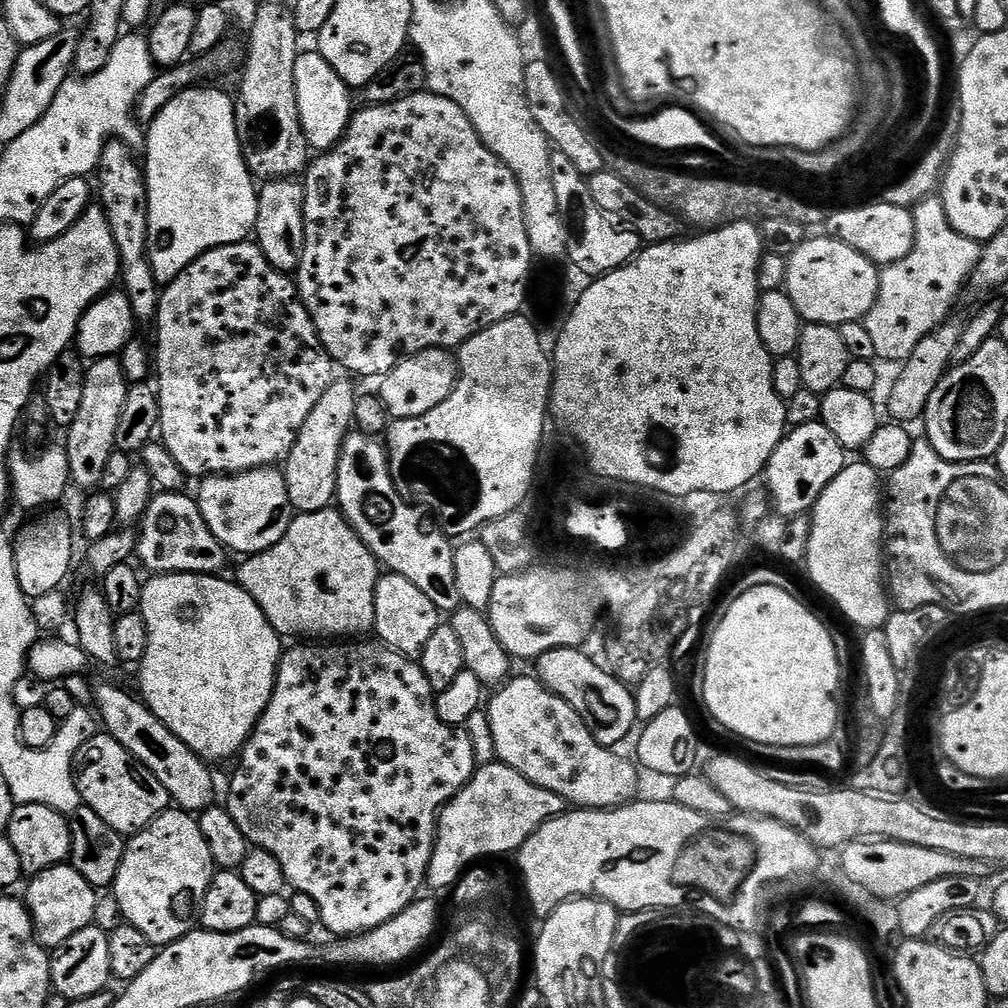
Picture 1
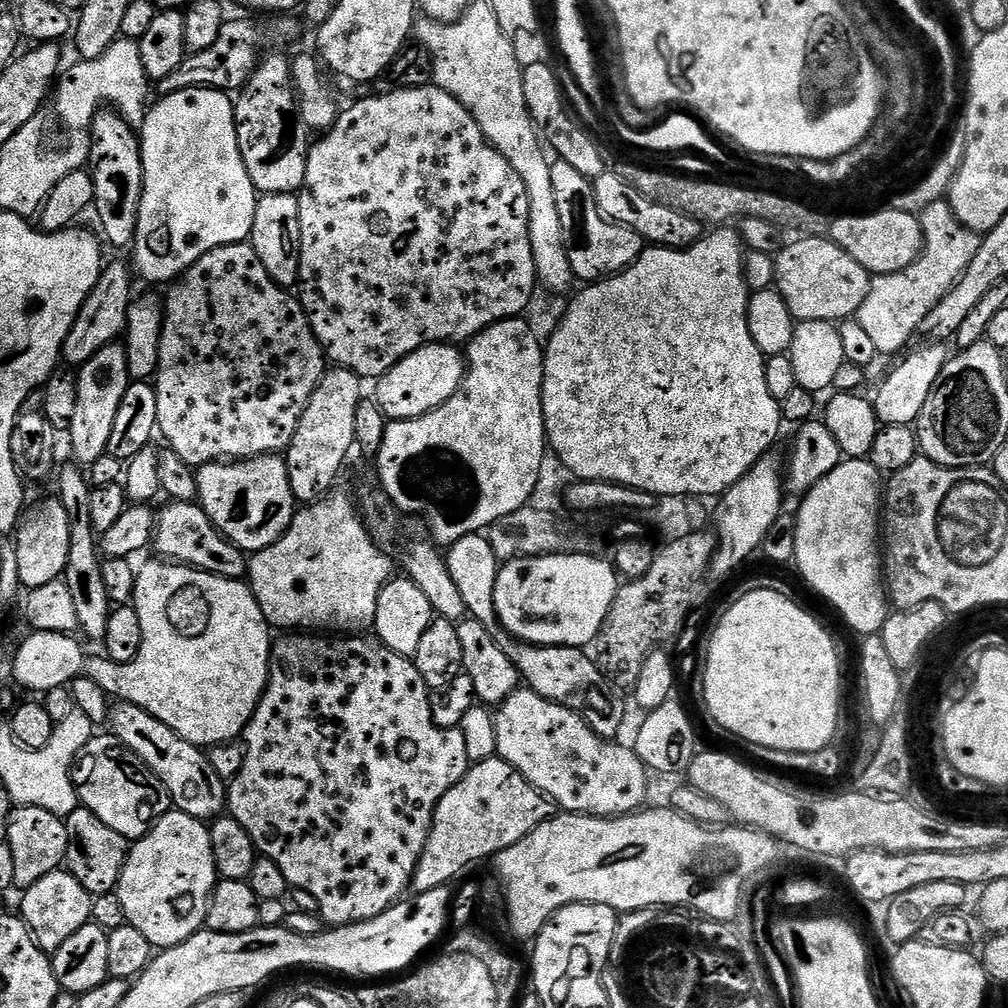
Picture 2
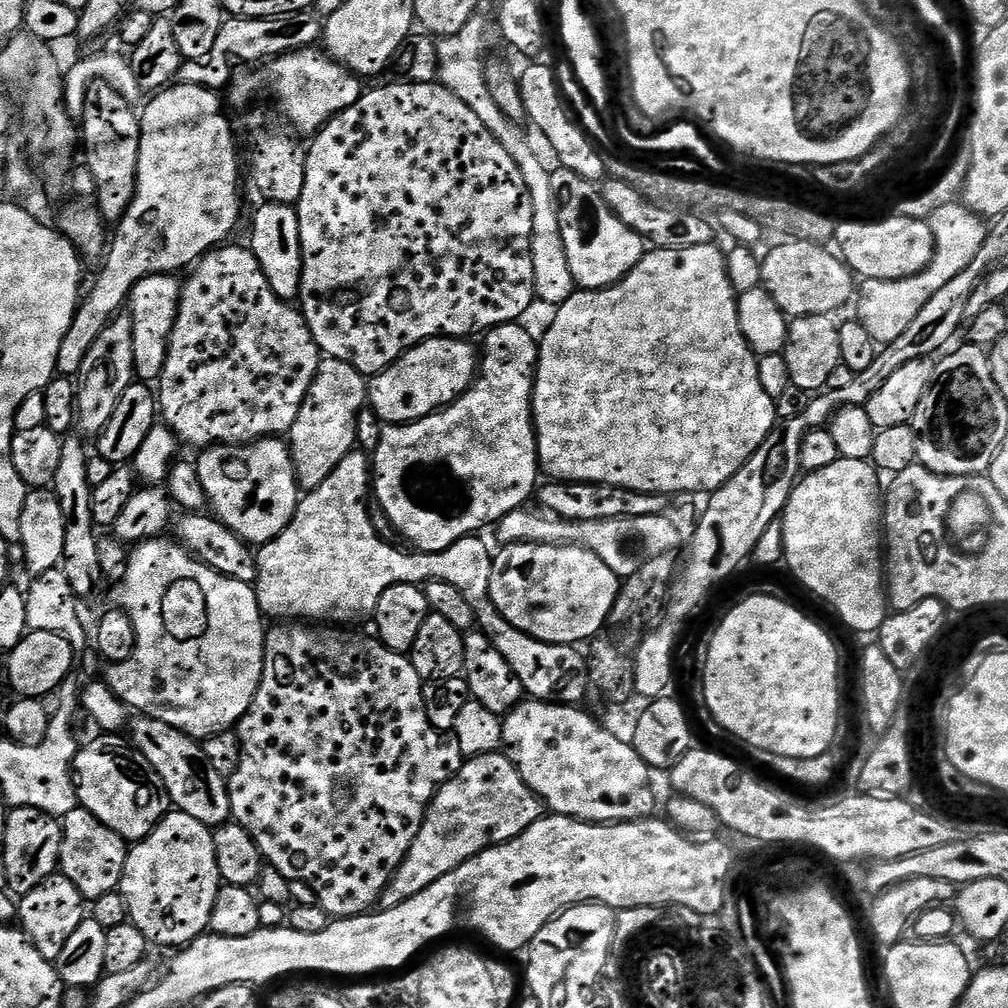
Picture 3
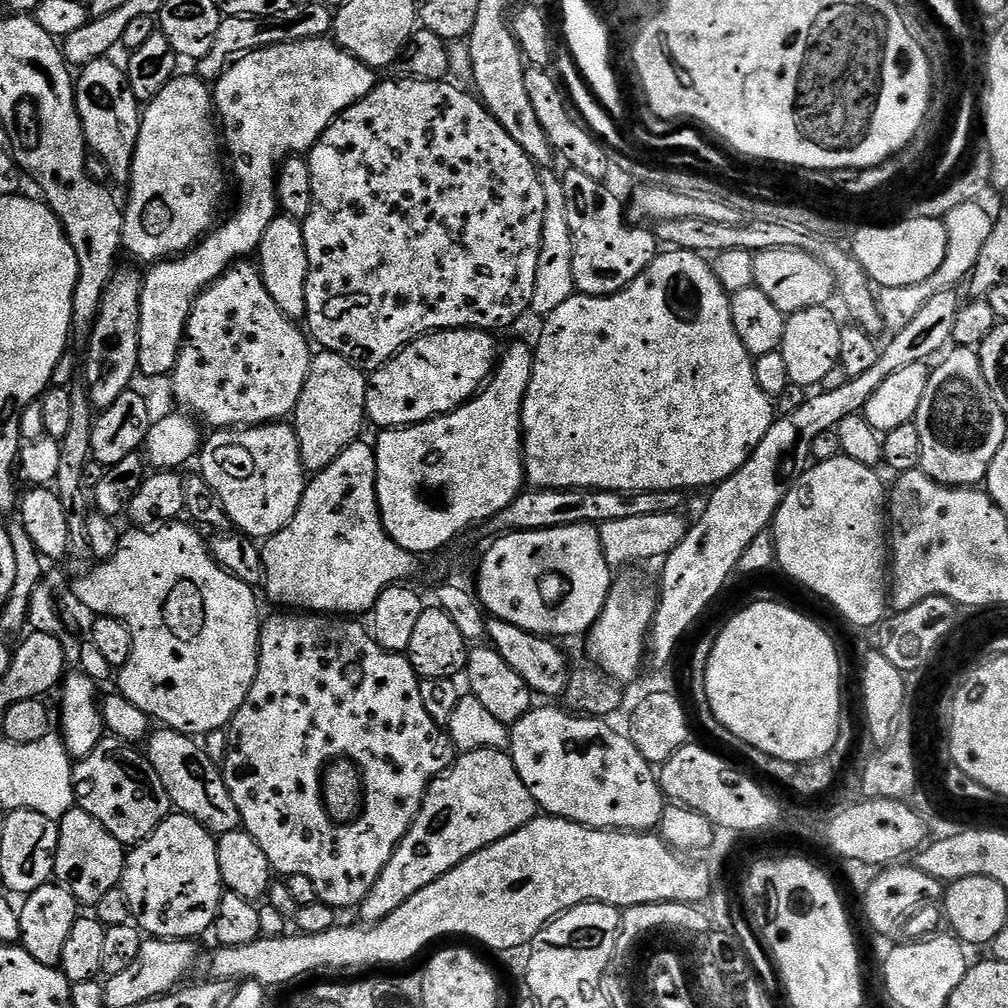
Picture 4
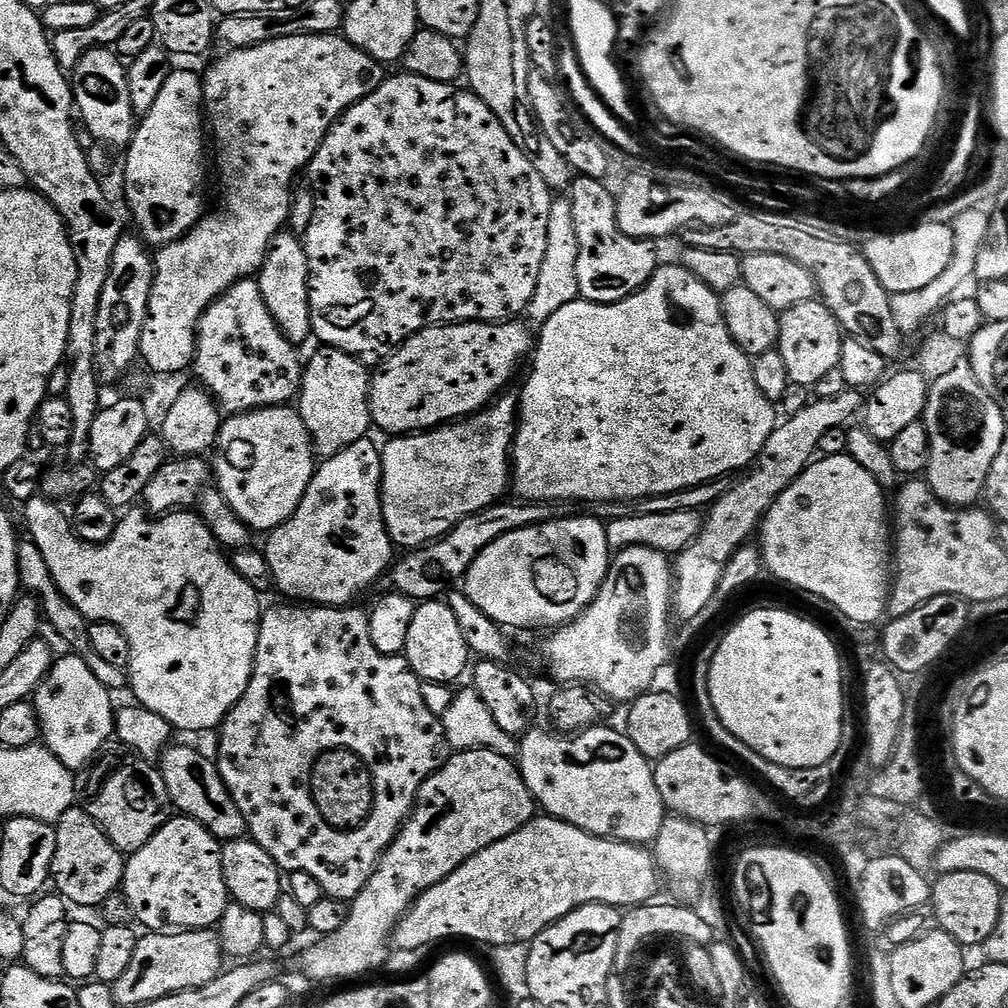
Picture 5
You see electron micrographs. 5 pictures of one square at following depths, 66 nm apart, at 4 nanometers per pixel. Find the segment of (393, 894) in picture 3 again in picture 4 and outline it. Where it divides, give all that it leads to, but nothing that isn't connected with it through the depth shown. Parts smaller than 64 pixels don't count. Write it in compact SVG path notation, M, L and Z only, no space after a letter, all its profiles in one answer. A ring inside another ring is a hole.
M479 748L457 755L451 766L428 787L428 793L410 830L386 862L378 882L360 903L358 915L365 925L384 920L418 890L454 870L486 846L514 834L537 819L538 809L526 782L518 778L511 755L498 748Z

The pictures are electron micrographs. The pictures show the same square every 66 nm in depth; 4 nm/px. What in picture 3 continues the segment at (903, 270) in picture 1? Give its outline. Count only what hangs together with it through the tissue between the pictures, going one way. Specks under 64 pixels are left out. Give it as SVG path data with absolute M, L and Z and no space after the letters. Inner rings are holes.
M963 202L938 206L938 210L934 210L930 217L930 223L936 238L936 249L931 262L921 272L901 280L864 280L861 288L859 285L855 315L862 326L866 326L870 338L874 338L877 345L894 342L894 338L899 338L910 327L910 322L922 314L922 306L926 306L926 302L930 302L930 298L934 298L934 294L938 294L946 282L952 281L957 274L962 274L962 270L974 262L990 231L985 217L971 212Z

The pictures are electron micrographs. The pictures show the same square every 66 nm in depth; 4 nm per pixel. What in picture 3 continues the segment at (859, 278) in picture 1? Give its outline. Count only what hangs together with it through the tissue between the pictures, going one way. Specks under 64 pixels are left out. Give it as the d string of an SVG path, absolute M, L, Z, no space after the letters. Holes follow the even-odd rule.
M799 238L780 243L784 244L763 253L762 287L789 318L836 314L848 299L853 299L854 273L835 251L823 244L811 244Z

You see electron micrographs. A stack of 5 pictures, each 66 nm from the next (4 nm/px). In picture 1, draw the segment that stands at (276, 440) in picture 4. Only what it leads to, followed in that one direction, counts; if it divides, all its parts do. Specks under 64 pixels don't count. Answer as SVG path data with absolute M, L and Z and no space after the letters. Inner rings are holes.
M279 467L217 474L201 479L199 484L198 503L202 518L206 518L206 526L210 526L214 538L233 553L261 552L277 544L282 534L286 534L293 510L290 494L286 494L286 478Z

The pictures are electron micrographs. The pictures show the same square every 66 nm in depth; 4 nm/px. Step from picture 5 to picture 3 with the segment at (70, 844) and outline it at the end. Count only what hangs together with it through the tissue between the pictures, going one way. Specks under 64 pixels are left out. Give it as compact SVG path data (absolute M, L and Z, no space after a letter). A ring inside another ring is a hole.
M77 806L62 817L62 846L60 847L59 875L65 876L83 894L85 901L93 902L103 895L117 891L126 866L129 841L123 840L110 826L98 822L90 810Z

